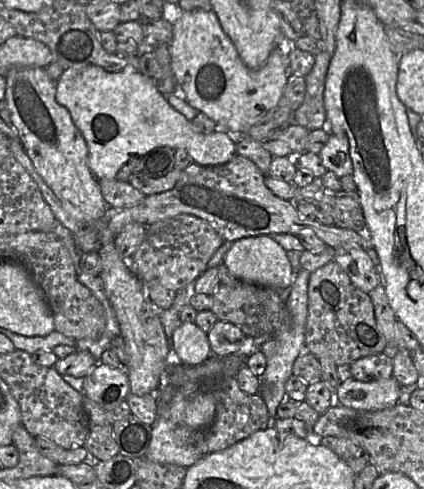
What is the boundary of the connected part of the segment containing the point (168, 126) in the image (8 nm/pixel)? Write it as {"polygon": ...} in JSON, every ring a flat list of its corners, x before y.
{"polygon":[[96,65,74,66,64,70,55,82,55,99,70,112,74,125,82,133,88,146,88,166,97,179,116,179,118,170,131,157,143,157,162,146,185,149,193,161,202,166,225,164,236,155,236,143,227,133,199,132,190,120,169,104,147,77,131,66,117,72,108,72]]}

